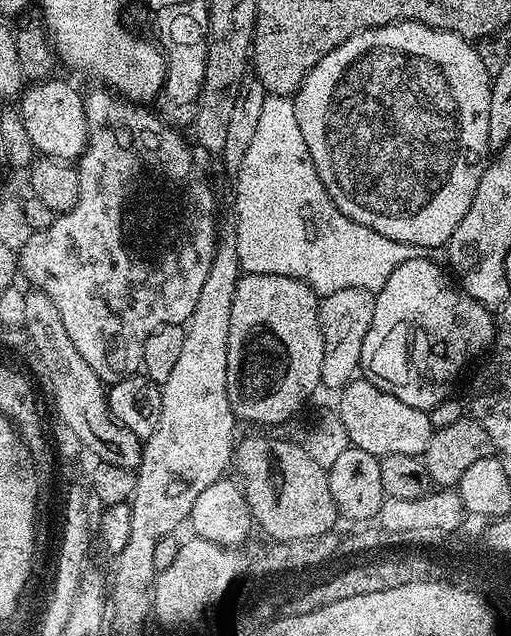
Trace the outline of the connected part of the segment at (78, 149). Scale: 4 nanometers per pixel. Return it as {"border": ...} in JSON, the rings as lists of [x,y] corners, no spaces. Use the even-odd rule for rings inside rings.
{"border":[[[57,76],[33,82],[19,95],[18,107],[23,127],[37,155],[58,162],[75,163],[88,143],[84,94]]]}

